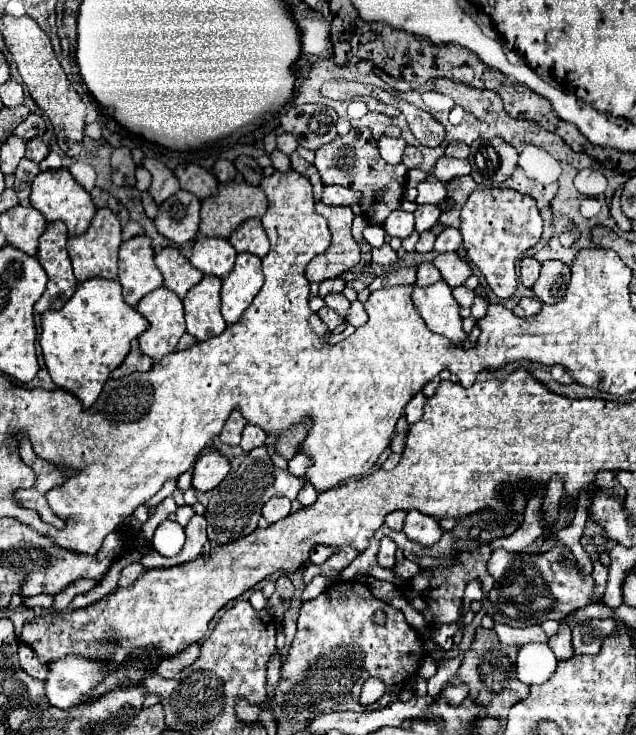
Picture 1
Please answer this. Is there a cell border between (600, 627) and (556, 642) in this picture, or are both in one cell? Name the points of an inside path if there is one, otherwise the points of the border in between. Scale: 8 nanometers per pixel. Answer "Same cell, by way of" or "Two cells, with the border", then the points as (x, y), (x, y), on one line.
Two cells, with the border (570, 628), (572, 633), (574, 656)

